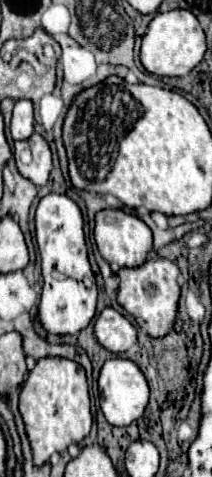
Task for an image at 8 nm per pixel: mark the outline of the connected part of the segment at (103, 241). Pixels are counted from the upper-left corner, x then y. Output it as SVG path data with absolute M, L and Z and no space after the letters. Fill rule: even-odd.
M106 208L96 214L94 222L96 222L94 240L96 240L98 252L102 254L102 258L108 264L114 264L118 268L134 268L134 266L140 266L148 258L148 254L152 250L152 232L140 218L136 218L124 210Z

